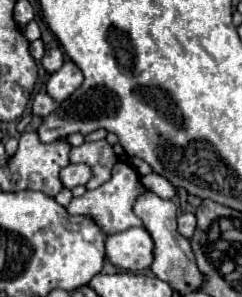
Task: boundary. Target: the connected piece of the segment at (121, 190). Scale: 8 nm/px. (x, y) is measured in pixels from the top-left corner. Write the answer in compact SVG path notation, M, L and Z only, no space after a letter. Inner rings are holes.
M118 161L114 165L114 171L112 171L112 179L110 181L106 181L104 185L100 185L94 191L86 191L78 199L72 199L72 203L66 209L72 215L90 215L90 217L94 217L96 223L100 225L100 229L106 235L112 235L112 233L118 233L118 231L124 231L124 229L140 227L142 225L142 221L134 215L134 209L132 207L134 207L136 199L140 195L144 195L144 193L148 193L148 189L142 185L138 171L128 161Z

